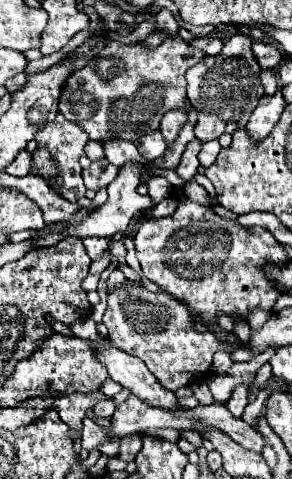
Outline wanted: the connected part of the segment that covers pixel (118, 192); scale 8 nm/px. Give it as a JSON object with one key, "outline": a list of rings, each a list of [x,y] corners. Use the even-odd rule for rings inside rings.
{"outline":[[[131,161],[131,163],[123,165],[121,171],[119,171],[119,175],[107,187],[109,199],[107,199],[105,205],[101,205],[97,211],[93,211],[87,219],[71,225],[65,233],[49,233],[47,237],[39,239],[39,247],[51,247],[59,239],[63,239],[63,237],[79,237],[79,239],[83,239],[83,237],[111,237],[117,231],[125,231],[127,225],[129,225],[129,221],[137,213],[141,213],[141,211],[145,211],[145,209],[149,209],[153,205],[153,199],[149,195],[139,195],[137,193],[137,187],[141,183],[141,179],[139,179],[139,167],[143,167],[139,161]]]}

